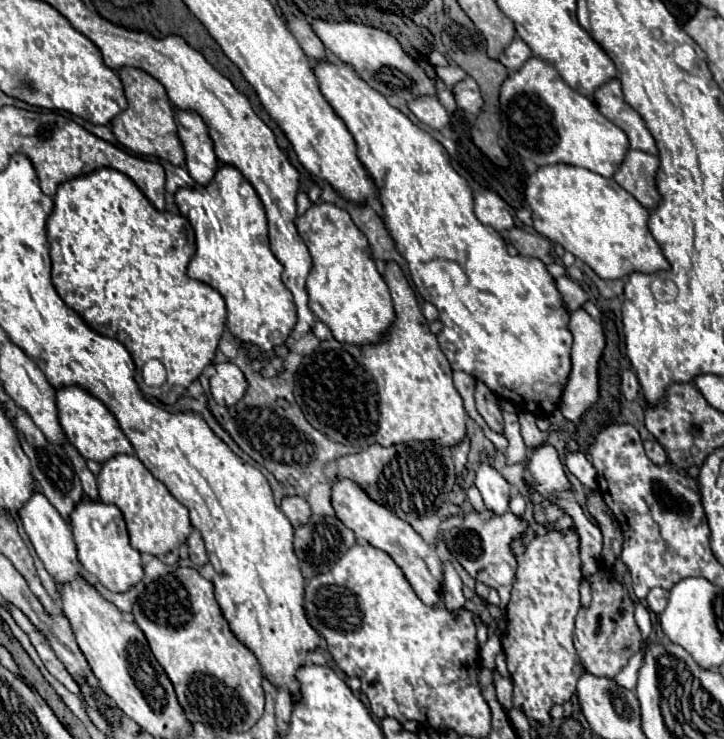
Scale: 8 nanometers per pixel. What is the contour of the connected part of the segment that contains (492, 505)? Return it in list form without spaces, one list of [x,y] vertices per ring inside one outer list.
[[[481,465],[477,469],[475,485],[481,491],[485,507],[489,511],[493,511],[495,515],[503,515],[505,511],[509,511],[511,485],[491,465]]]

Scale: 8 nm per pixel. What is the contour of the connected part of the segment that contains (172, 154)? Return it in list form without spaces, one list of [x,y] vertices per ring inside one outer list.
[[[123,67],[119,71],[119,77],[123,81],[125,97],[127,97],[127,111],[117,115],[111,123],[111,129],[119,143],[123,143],[127,149],[139,155],[155,155],[159,159],[165,159],[173,163],[175,167],[185,165],[185,151],[181,147],[179,135],[177,135],[177,125],[175,125],[175,113],[173,105],[169,103],[165,87],[153,79],[149,73],[133,67]]]

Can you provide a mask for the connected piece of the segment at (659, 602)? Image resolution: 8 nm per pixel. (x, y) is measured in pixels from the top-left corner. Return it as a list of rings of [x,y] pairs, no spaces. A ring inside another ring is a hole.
[[[655,587],[647,595],[647,607],[653,613],[663,613],[663,609],[667,605],[667,599],[669,599],[669,591],[667,589],[661,589],[661,587]]]

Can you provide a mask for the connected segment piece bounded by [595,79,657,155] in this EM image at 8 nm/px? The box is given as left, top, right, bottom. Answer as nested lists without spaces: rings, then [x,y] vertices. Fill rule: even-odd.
[[[613,79],[605,87],[601,87],[595,93],[595,101],[597,101],[599,111],[611,123],[615,123],[619,129],[623,129],[627,133],[631,149],[639,149],[639,151],[657,155],[655,139],[653,139],[651,131],[647,129],[643,117],[631,105],[625,103],[623,93],[621,93],[621,83],[617,79]]]

